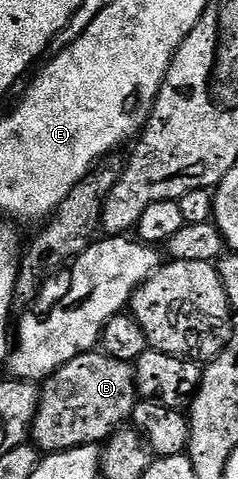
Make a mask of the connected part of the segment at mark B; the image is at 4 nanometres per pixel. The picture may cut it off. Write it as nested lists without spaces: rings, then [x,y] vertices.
[[[93,352],[91,354],[83,354],[78,356],[74,360],[70,360],[62,368],[58,368],[56,373],[51,378],[47,379],[43,383],[42,391],[40,393],[40,407],[36,409],[36,419],[32,421],[32,429],[30,431],[31,441],[34,443],[37,450],[44,454],[57,454],[63,450],[69,450],[70,448],[78,448],[79,446],[95,446],[103,443],[105,440],[112,437],[117,430],[121,429],[131,419],[132,409],[136,407],[138,401],[138,395],[136,392],[136,371],[133,363],[123,362],[122,360],[114,360],[108,354],[103,352]]]

